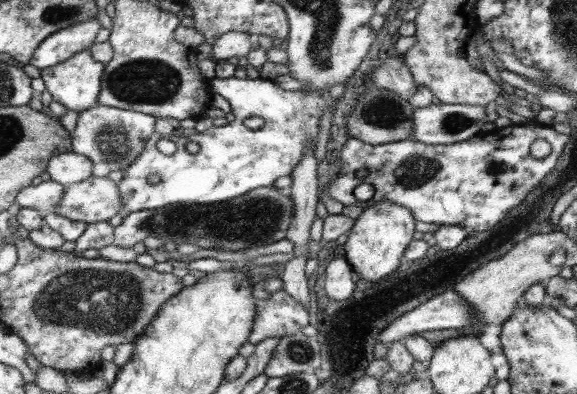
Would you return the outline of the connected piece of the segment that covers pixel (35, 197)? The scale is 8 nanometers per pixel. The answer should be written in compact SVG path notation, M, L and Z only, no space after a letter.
M42 181L37 186L31 184L16 197L16 202L22 207L37 210L41 214L51 213L60 204L64 191L57 181Z

